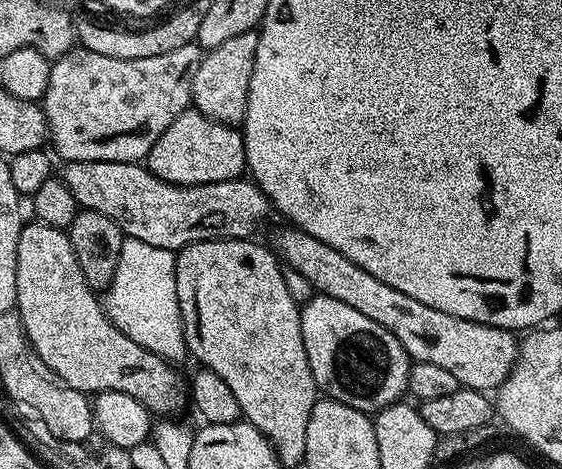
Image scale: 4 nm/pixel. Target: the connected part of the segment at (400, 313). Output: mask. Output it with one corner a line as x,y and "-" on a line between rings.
292,226
284,227
278,230
272,244
280,263
284,267
299,270
299,274
311,282
314,293
347,302
347,306
359,310
359,314
371,318
371,322
379,322
383,330
395,334
395,338
399,338
405,347
410,361
431,362
446,368
455,374
460,387
473,388
486,394
500,388
511,374
519,347
518,337
514,333
499,326
467,322
463,318
443,314
443,310
431,310
431,306
415,302
415,298
395,290
395,286
379,282
379,278
367,274
367,270
355,266
351,258
343,258
339,250
331,250
327,242
319,242
319,238
311,238
311,234
300,232

